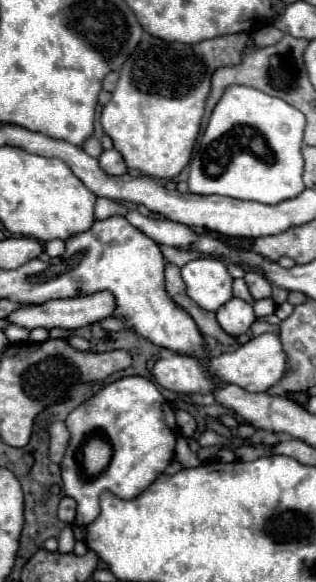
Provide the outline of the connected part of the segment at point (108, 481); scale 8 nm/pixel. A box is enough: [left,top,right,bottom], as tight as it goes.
[60,377,176,525]

